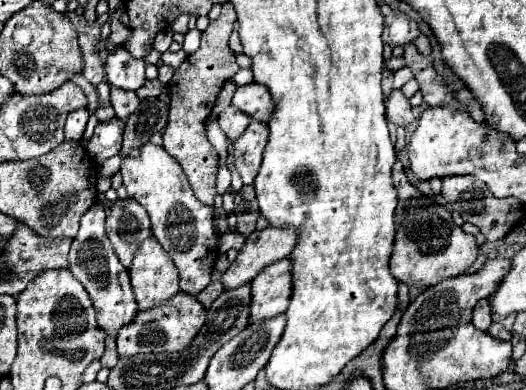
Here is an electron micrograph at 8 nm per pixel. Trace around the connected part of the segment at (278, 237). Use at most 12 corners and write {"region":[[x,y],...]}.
{"region":[[252,233],[220,277],[224,291],[250,283],[288,257],[296,233]]}

